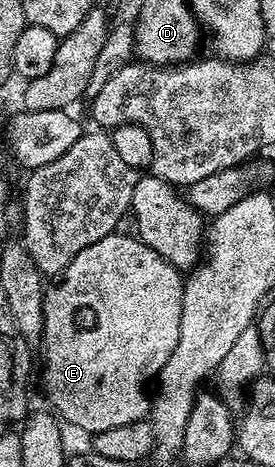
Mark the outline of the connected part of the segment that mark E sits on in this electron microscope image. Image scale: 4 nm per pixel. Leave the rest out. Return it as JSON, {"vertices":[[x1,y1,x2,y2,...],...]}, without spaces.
{"vertices":[[114,232,98,240,90,247,83,249,58,274,52,284,46,285,45,299,43,300,43,351,45,350,45,394,49,397,48,405,55,411,56,417,62,423,70,422,77,430,86,430,89,436,99,432,107,432,107,428,120,428,123,424,142,421,148,415,151,405,151,394,145,385,152,383,163,366,167,364,167,356,175,352,175,343,179,340,179,320,183,308,182,271,172,266,159,252,152,250,140,238,132,233,121,234]]}

